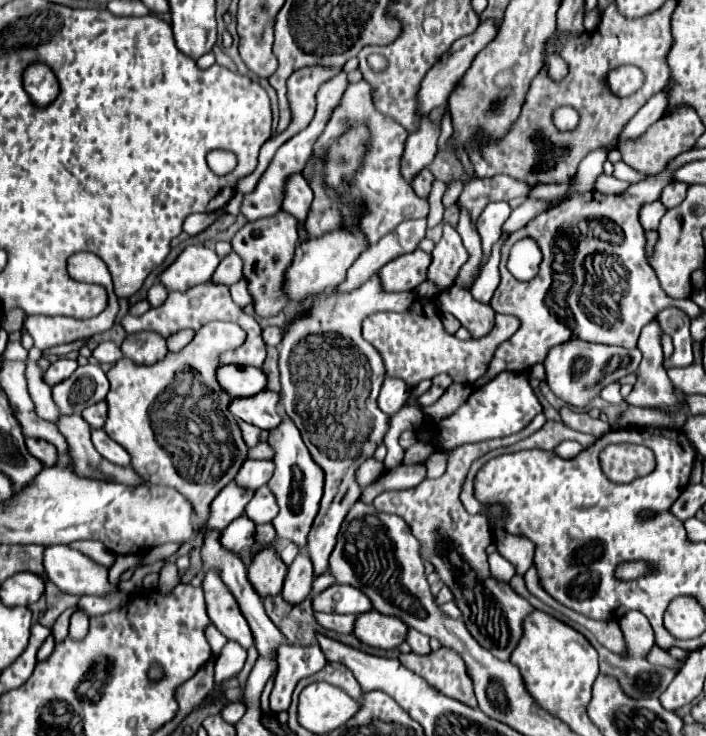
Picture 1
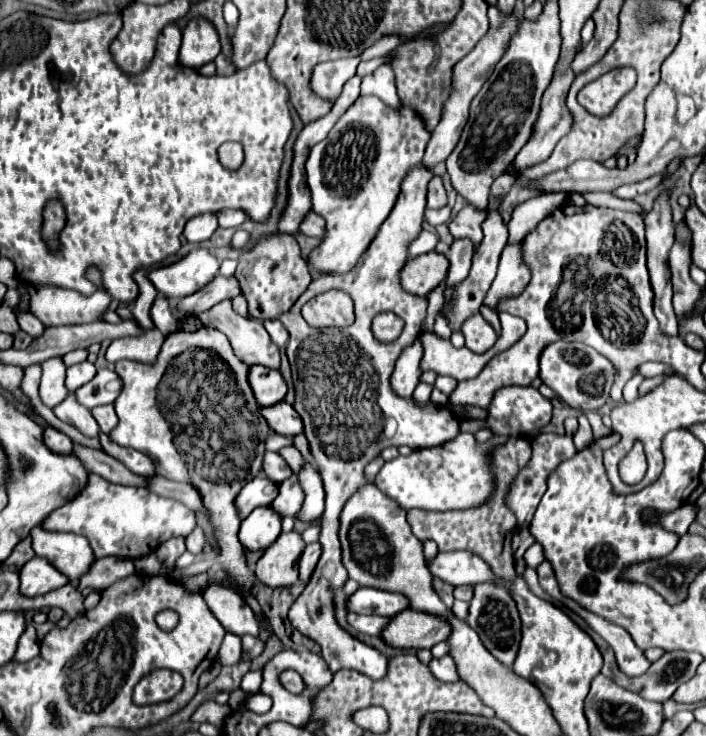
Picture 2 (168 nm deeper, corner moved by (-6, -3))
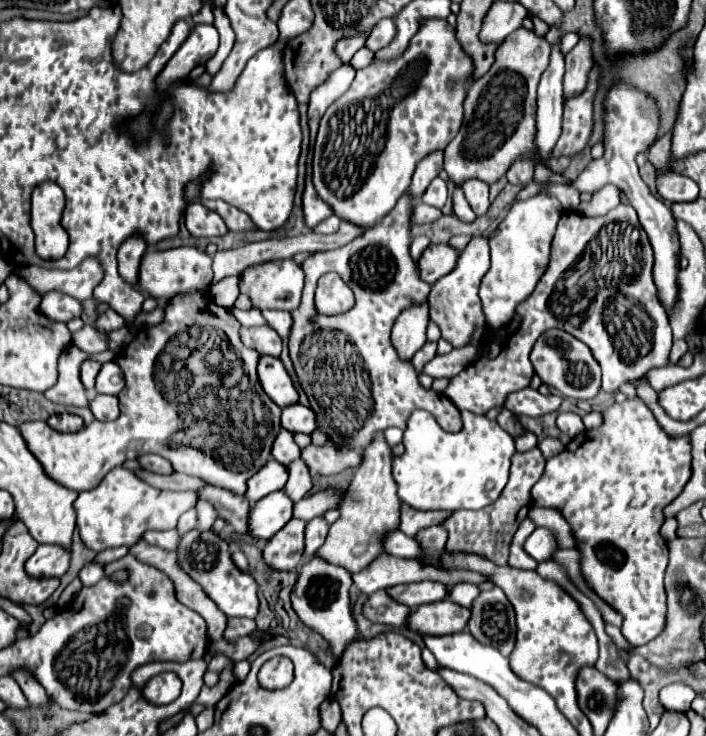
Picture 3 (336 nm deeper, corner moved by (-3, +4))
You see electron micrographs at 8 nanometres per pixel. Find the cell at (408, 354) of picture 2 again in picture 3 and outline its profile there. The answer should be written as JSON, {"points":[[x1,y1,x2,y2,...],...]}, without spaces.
{"points":[[421,304,415,308,407,308,401,312,397,318,393,332,391,332,391,342,397,348,397,354,401,360,409,362,413,354,425,344,425,330,429,322,429,306]]}

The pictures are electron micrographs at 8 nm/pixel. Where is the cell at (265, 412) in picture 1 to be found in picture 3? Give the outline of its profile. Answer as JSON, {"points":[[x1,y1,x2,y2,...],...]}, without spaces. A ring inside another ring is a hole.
{"points":[[303,404,285,406,281,412,281,426,285,426,285,430,289,432,305,432,305,434,311,434,317,428,315,414],[287,426,307,426,307,428,287,428]]}

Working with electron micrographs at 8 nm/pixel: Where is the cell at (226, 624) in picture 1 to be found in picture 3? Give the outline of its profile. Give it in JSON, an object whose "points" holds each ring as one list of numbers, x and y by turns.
{"points":[[191,530,187,532,177,548,177,556,179,556,179,564,181,568,197,582,201,584,201,588,205,590,205,594,217,604,217,608,227,616,227,618,255,618,257,616,257,608,259,608,259,598,257,598,257,584,255,580,245,574,239,572,235,568,235,564,231,562,231,554,229,554,229,544,219,538,213,532,197,532]]}

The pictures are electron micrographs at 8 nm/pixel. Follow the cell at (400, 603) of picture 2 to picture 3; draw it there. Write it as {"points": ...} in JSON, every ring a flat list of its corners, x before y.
{"points":[[411,582,411,584,397,584,387,588,389,596,397,600,399,604,409,604,409,608,417,608,421,604,439,602,447,596,447,586,439,582]]}

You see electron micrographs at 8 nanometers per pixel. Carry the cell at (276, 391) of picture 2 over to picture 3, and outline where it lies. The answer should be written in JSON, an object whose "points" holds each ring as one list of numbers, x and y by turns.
{"points":[[261,356,257,374,261,380,261,386,265,394,277,404,277,406,289,406,297,402,297,390,279,358,273,356]]}

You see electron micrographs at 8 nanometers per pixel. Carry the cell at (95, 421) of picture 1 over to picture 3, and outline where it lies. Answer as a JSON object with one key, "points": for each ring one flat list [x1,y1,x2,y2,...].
{"points":[[97,394,91,398,89,402,89,408,93,412,93,416,101,422,107,422,107,420,115,420,119,416,119,404,117,404,117,396,103,396,103,394]]}

